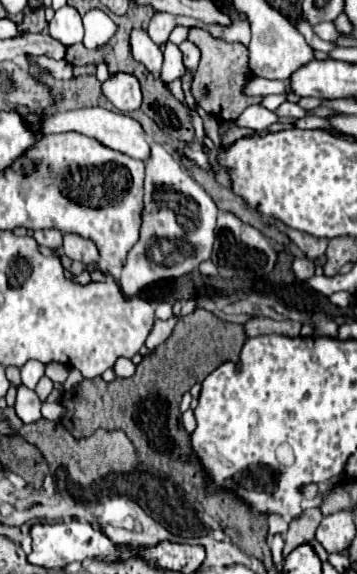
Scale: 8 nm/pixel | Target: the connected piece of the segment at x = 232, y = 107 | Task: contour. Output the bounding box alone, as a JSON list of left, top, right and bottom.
[189,29,261,119]

